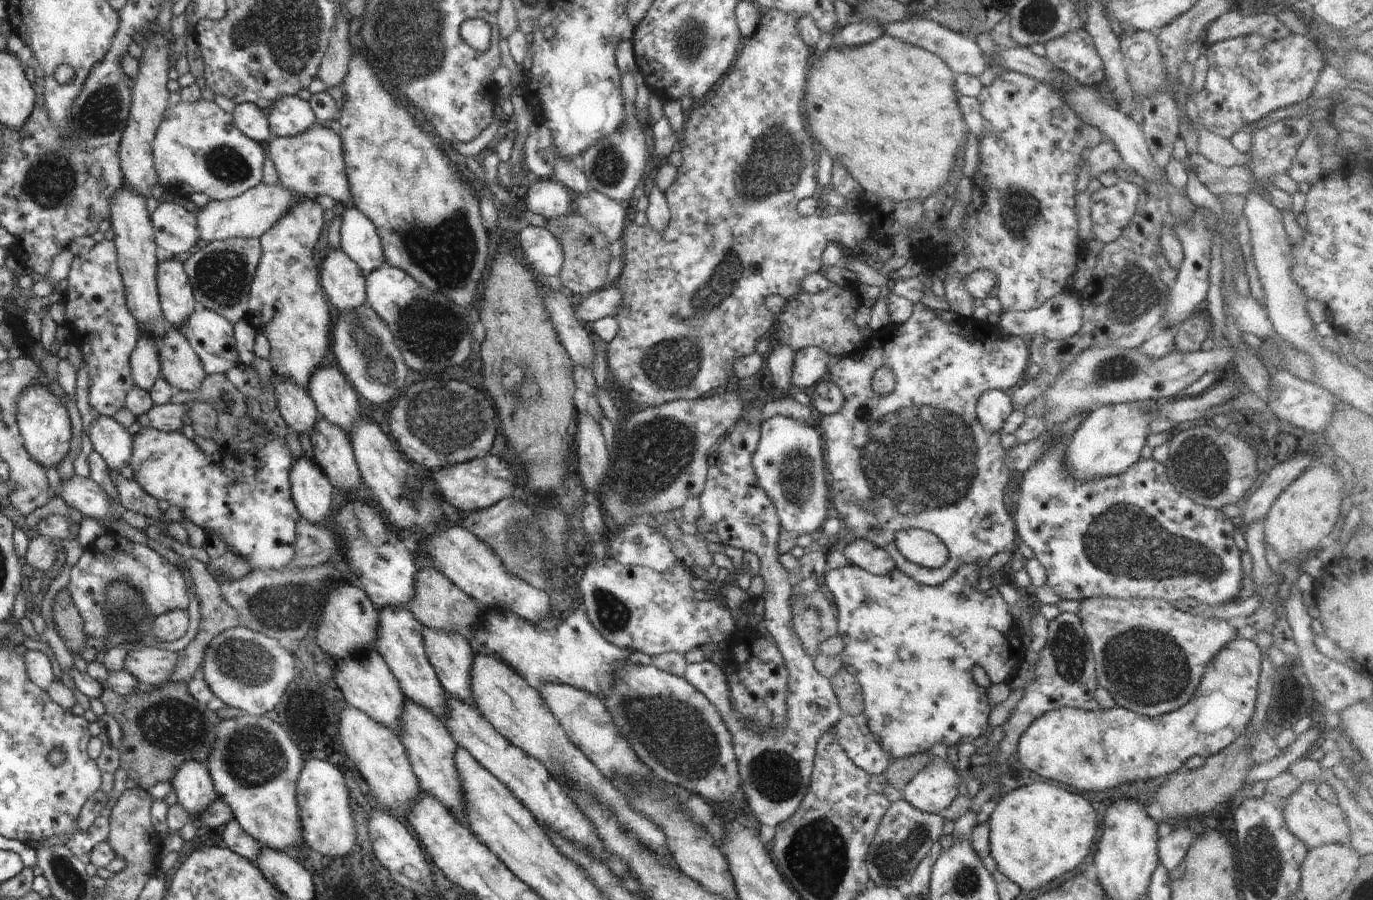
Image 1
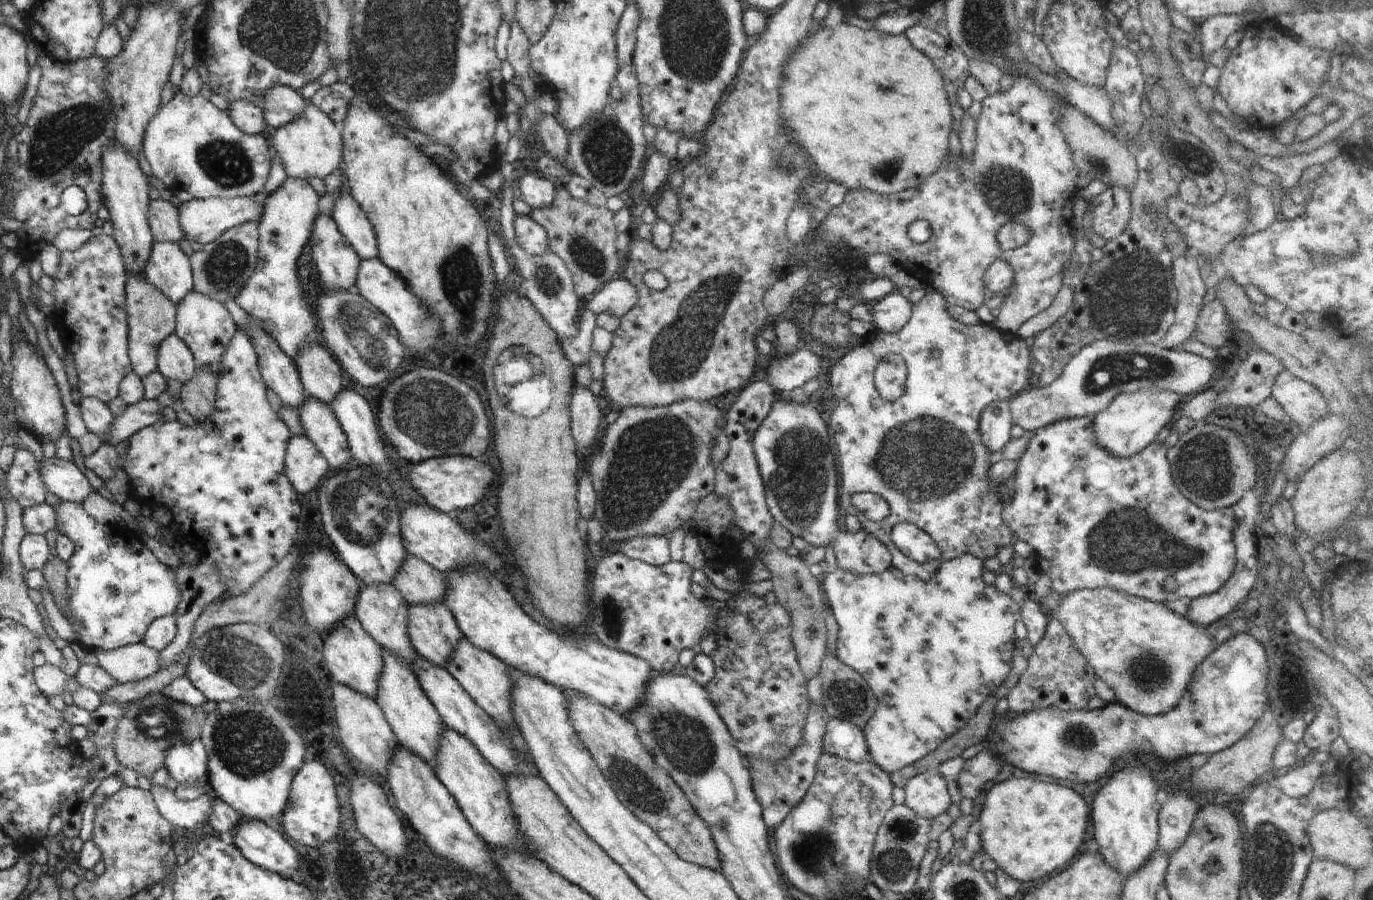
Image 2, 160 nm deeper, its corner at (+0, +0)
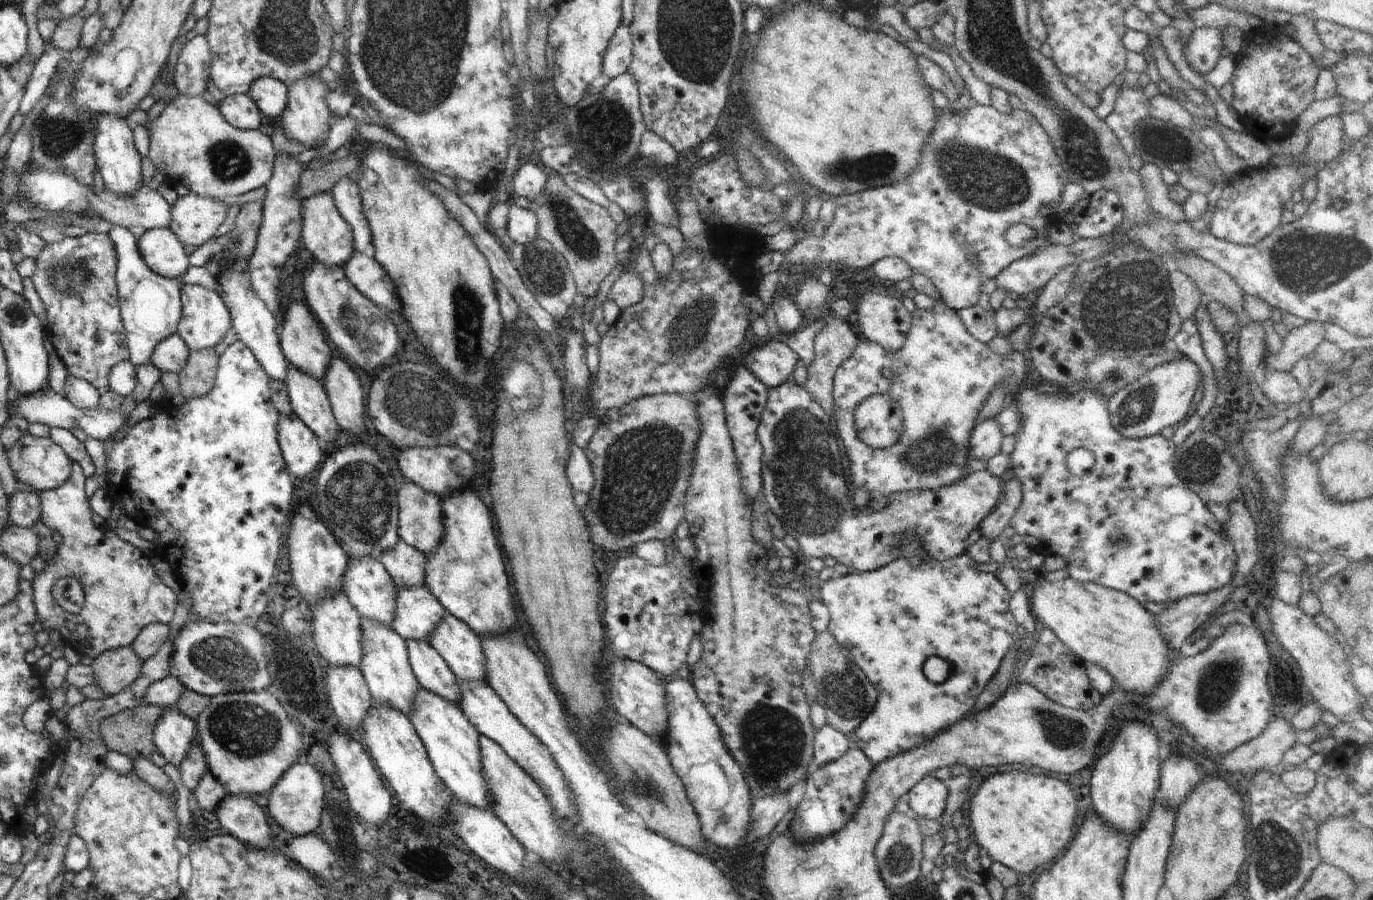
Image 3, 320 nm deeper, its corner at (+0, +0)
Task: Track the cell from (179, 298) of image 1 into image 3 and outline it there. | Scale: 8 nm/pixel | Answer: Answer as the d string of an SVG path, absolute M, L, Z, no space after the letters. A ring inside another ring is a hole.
M169 228L137 232L138 253L154 274L178 280L191 266L184 246Z

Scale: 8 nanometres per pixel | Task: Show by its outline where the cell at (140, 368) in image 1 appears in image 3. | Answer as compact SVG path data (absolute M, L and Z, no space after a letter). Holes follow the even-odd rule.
M114 225L112 230L107 233L107 236L114 242L116 260L118 260L115 282L118 290L122 323L126 334L126 347L130 354L129 362L134 366L150 364L150 356L152 356L154 348L168 336L177 333L181 318L181 288L178 284L180 282L183 285L187 283L200 284L200 286L220 294L218 286L216 286L216 280L209 274L206 267L191 266L184 272L184 276L180 276L178 280L162 278L146 266L138 253L137 232L131 232L125 227Z

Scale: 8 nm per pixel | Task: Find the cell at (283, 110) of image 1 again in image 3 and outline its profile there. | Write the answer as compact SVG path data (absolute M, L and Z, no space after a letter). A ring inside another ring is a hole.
M258 78L250 84L249 98L256 104L263 116L282 116L288 104L288 88L276 78Z

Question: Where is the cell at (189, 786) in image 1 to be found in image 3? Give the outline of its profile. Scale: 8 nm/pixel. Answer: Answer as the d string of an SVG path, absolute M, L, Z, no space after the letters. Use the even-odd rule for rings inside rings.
M177 707L164 709L153 733L155 750L171 764L180 765L191 746L198 741L197 727Z

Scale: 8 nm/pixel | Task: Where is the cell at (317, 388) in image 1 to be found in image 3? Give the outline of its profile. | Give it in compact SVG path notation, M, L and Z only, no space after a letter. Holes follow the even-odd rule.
M298 300L290 302L290 306L284 314L284 324L279 328L278 334L280 347L289 364L322 382L324 374L326 374L326 368L328 368L328 362L330 362L330 358L333 357L334 353L328 346L328 338L325 332L309 308L306 307L306 304L302 304Z

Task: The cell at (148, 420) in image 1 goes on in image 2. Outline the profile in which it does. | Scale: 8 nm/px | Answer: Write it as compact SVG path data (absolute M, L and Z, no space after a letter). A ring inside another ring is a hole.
M140 400L137 404L127 406L126 410L116 416L114 424L112 424L112 432L108 434L108 442L112 447L129 440L136 432L152 426L154 424L163 423L164 417L162 410L164 408L158 400Z

